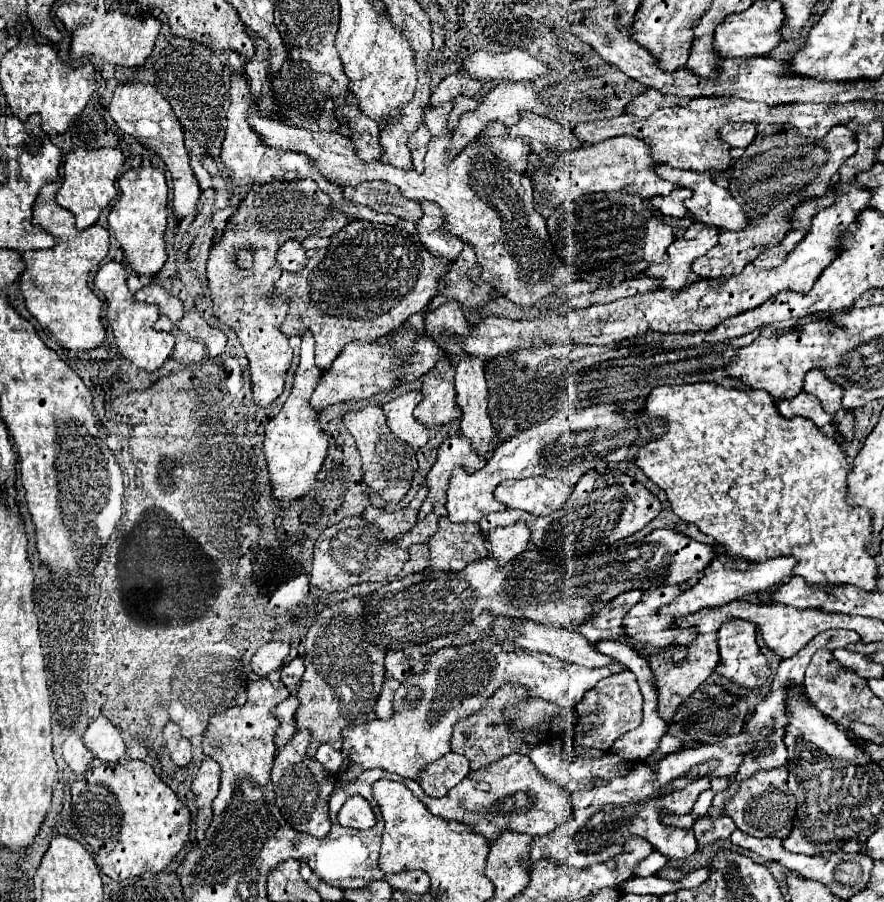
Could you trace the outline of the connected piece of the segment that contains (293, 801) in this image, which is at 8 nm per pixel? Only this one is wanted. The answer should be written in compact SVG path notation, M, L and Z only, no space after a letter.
M302 730L296 732L280 752L276 752L274 766L272 766L272 784L276 792L276 804L282 816L290 822L290 826L294 830L322 838L324 834L330 832L328 798L338 778L332 772L324 772L324 766L318 760L310 760L306 756L308 744L310 744L310 732Z

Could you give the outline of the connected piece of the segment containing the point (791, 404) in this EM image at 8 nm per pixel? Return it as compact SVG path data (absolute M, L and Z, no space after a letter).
M800 392L794 400L782 400L776 408L784 418L804 416L804 418L812 420L818 428L822 428L826 424L832 424L832 416L828 412L824 412L824 408L820 408L818 398L814 398L806 392Z

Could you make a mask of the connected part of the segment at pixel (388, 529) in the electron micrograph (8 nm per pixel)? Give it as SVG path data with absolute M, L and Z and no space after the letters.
M422 484L420 490L418 490L418 494L414 496L414 500L412 500L406 508L402 508L402 510L398 510L398 512L386 512L386 510L382 510L382 508L372 508L372 506L368 506L368 508L364 510L362 518L364 518L366 522L370 522L370 524L376 524L376 526L382 530L382 534L384 534L386 540L392 540L396 534L408 532L408 530L416 524L416 514L418 514L418 510L420 510L426 494L428 494L426 484Z

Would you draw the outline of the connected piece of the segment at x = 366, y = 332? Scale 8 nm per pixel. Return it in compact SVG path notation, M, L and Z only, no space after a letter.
M362 220L348 222L340 232L330 238L330 246L306 252L306 266L302 272L282 272L274 284L270 296L288 298L288 316L282 324L282 332L290 336L302 336L312 332L316 340L316 360L320 370L328 370L340 350L352 340L372 342L380 336L388 336L392 330L402 326L410 314L422 312L426 304L438 294L436 286L446 274L448 262L432 256L416 234L410 236L404 228L392 228L388 224L370 224Z

